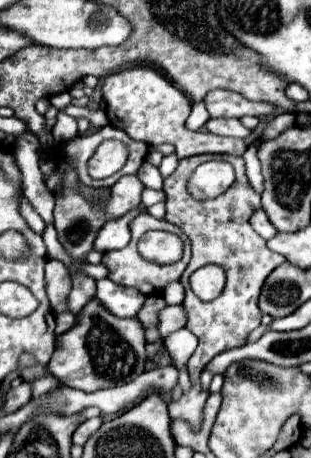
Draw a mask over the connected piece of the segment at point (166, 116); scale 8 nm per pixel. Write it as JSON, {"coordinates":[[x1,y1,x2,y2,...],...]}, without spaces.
{"coordinates":[[132,67,120,73,112,73,104,79,102,91,104,91,106,115,110,125,126,131,128,137,132,137,134,141,142,141,146,145,170,143,176,147,178,159,200,155,200,153,242,155,246,151,246,145,242,139,220,137,208,131,188,131,184,127,184,121,188,119,188,113,192,107,190,99,154,67]]}

